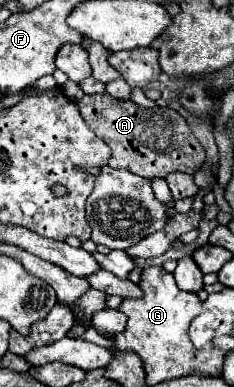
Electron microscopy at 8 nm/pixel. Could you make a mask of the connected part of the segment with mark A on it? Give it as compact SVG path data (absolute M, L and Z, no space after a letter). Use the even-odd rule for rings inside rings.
M110 94L84 96L78 100L84 122L110 146L112 168L126 168L144 178L164 178L170 172L194 174L206 158L198 138L190 132L188 122L172 108L140 108L132 100L116 100Z

